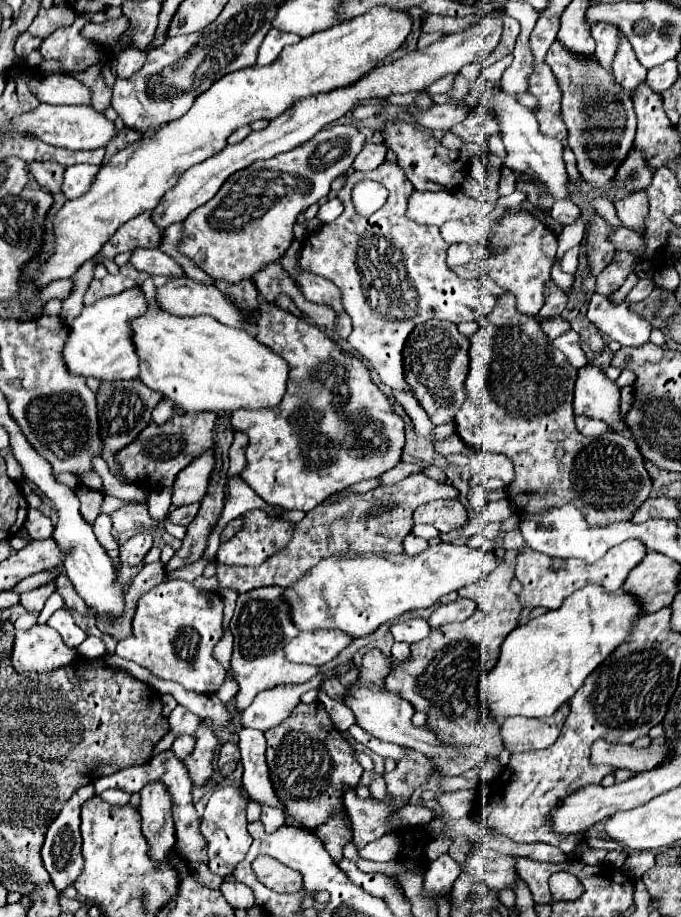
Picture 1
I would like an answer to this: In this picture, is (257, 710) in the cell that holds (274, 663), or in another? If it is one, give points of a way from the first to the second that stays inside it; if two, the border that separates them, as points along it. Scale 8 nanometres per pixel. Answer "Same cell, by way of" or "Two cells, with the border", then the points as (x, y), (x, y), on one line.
Two cells, with the border (242, 711), (262, 691), (273, 689), (275, 686), (280, 685), (301, 685), (321, 673)

